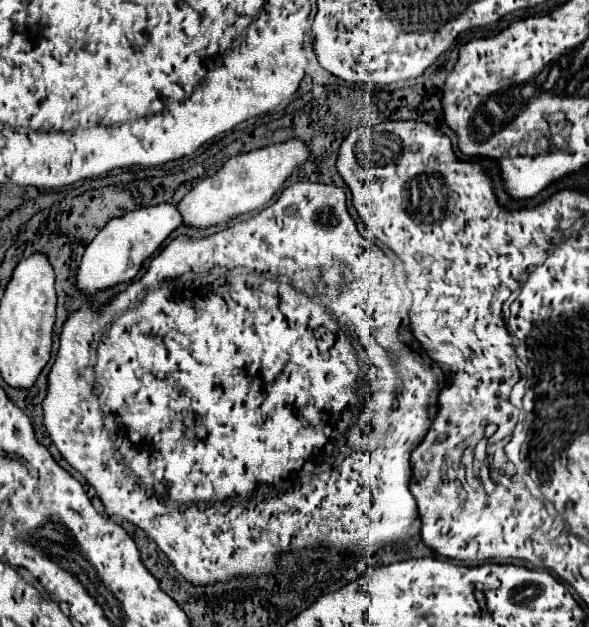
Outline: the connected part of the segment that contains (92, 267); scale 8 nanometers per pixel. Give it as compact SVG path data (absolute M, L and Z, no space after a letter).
M163 202L157 206L149 208L139 208L133 212L127 212L125 216L111 218L103 230L93 238L93 242L87 246L79 272L77 272L77 288L81 292L93 294L97 290L115 286L119 282L135 278L139 272L141 264L145 258L149 258L161 244L163 240L181 226L181 212L177 204L173 202Z

